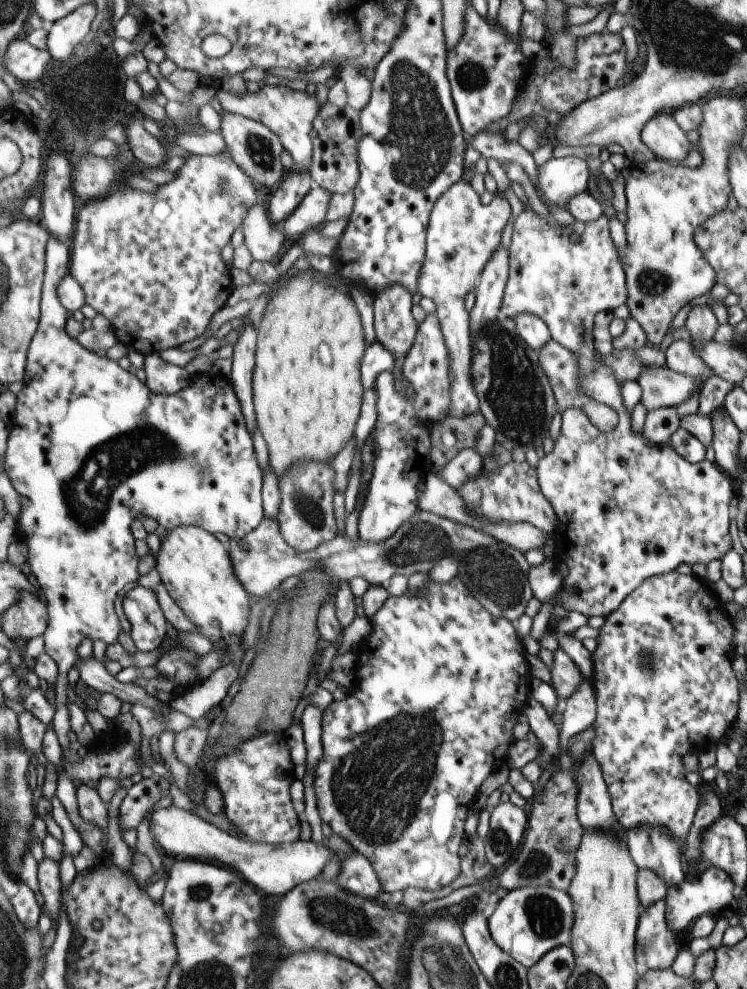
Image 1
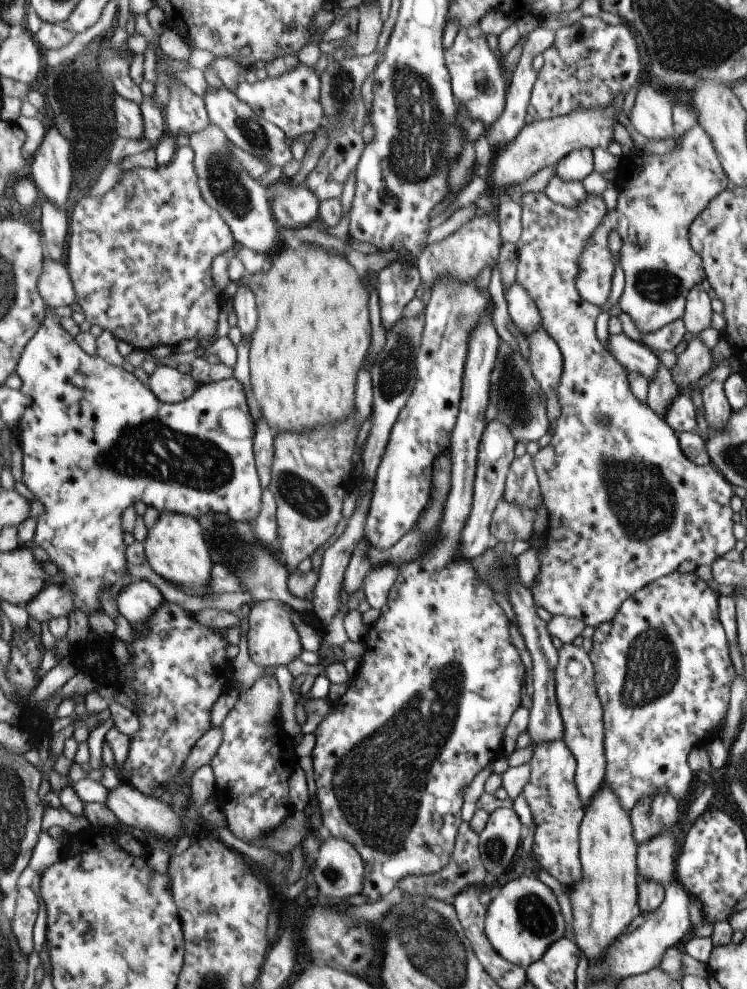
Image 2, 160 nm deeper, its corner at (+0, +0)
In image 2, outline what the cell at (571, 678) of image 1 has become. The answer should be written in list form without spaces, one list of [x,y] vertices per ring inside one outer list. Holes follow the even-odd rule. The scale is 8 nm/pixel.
[[[565,644],[559,648],[557,665],[553,672],[556,704],[563,722],[565,745],[576,760],[575,786],[581,804],[587,806],[591,796],[604,782],[605,758],[603,756],[603,724],[601,706],[594,686],[594,669],[582,648]]]

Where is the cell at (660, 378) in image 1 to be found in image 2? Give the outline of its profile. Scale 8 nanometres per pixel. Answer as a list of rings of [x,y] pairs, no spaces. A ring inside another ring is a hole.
[[[623,332],[607,336],[607,351],[623,369],[641,374],[647,382],[651,382],[657,372],[656,354],[643,344],[630,340]]]

